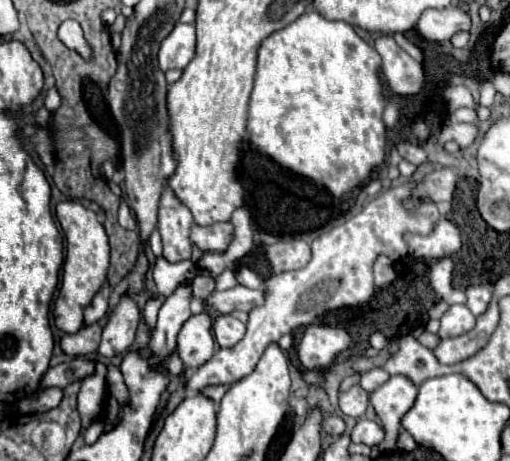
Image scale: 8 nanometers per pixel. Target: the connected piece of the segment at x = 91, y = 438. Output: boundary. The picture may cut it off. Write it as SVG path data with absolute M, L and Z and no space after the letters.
M102 421L92 423L92 427L84 433L84 441L86 441L86 445L92 445L94 441L98 441L98 437L102 435L102 431L104 431L104 423L102 423Z

